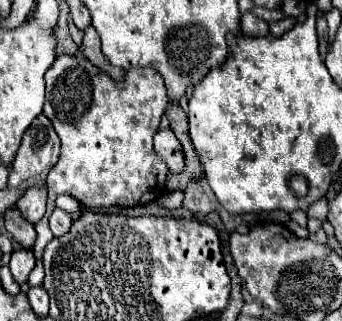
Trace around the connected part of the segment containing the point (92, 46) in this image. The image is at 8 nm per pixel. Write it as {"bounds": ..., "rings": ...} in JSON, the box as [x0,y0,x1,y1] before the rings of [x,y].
{"bounds":[81,28,125,80],"rings":[[[87,28],[85,30],[85,36],[83,36],[83,44],[81,44],[81,52],[99,68],[99,70],[103,70],[103,72],[107,72],[111,78],[115,78],[115,80],[123,80],[123,76],[125,76],[125,70],[121,70],[121,68],[115,68],[107,58],[105,58],[105,54],[101,52],[101,40],[99,40],[99,34],[97,34],[97,30],[95,28]]]}

